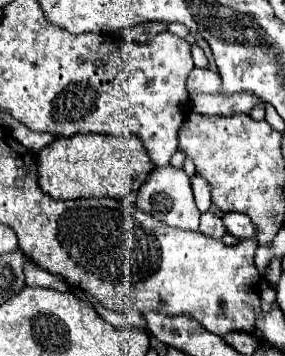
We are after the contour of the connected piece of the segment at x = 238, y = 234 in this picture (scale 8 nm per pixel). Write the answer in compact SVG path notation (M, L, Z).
M230 212L230 214L224 214L222 220L224 220L224 226L226 226L226 232L232 234L234 238L254 238L256 236L254 224L244 214Z

